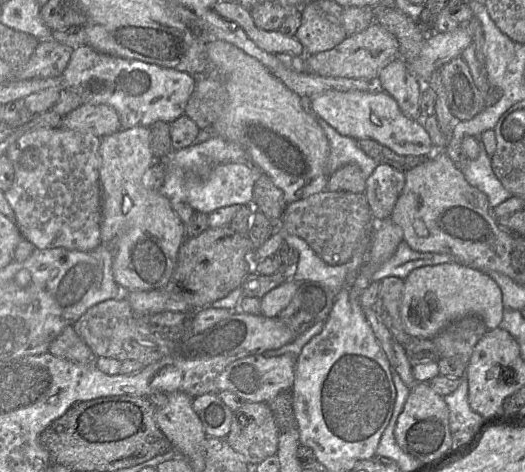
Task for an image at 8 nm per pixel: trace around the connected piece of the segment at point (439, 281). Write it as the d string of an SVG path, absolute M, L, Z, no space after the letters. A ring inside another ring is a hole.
M460 263L424 266L414 269L404 279L404 287L399 306L399 314L404 331L413 338L432 339L452 322L467 315L477 315L488 330L499 327L504 306L499 286L485 273Z

